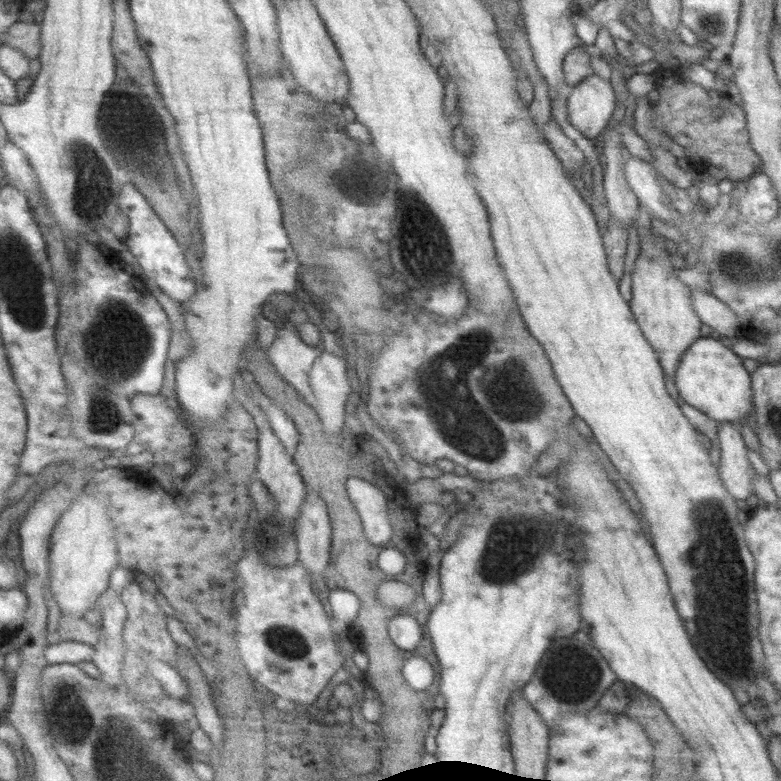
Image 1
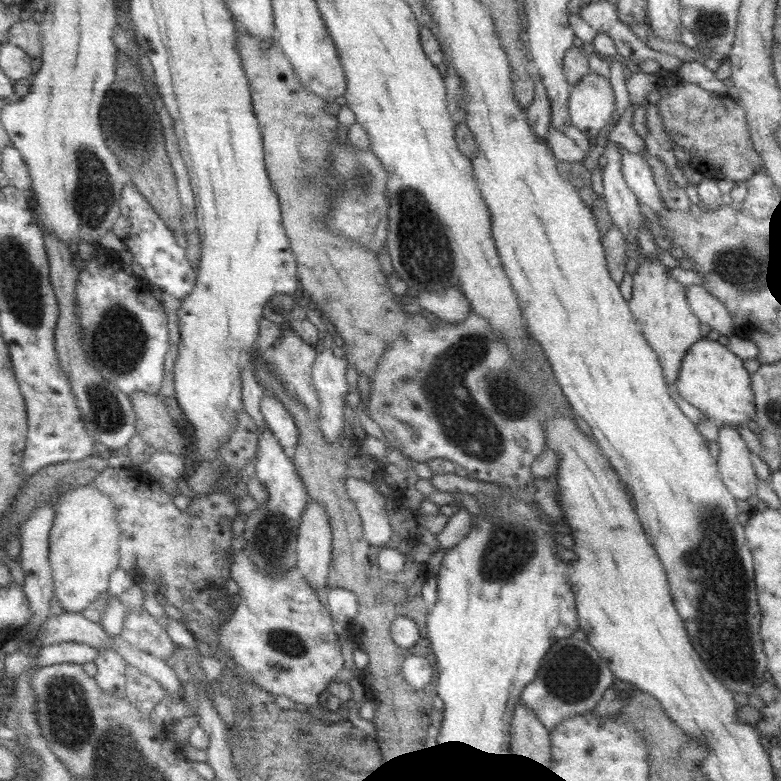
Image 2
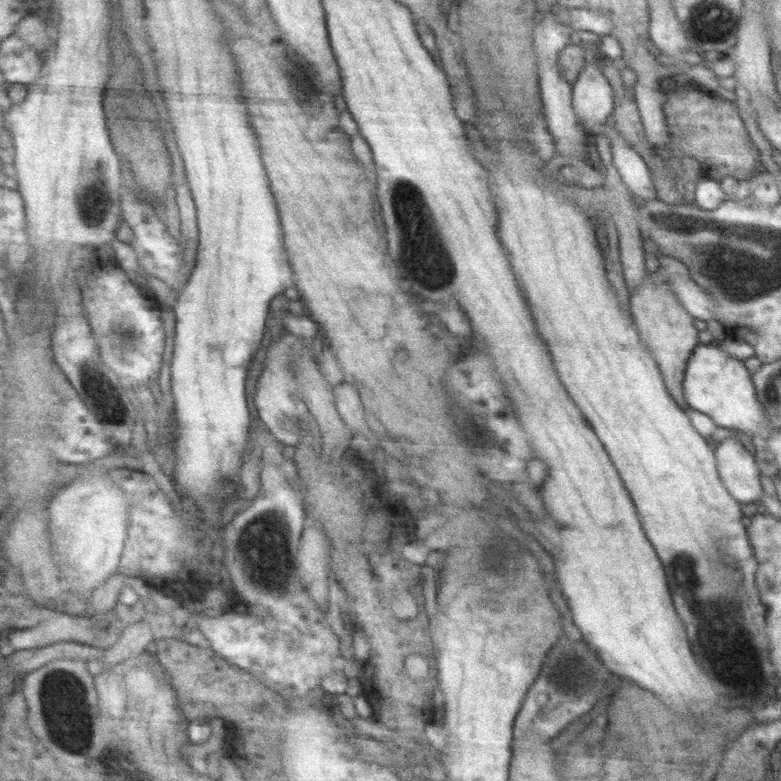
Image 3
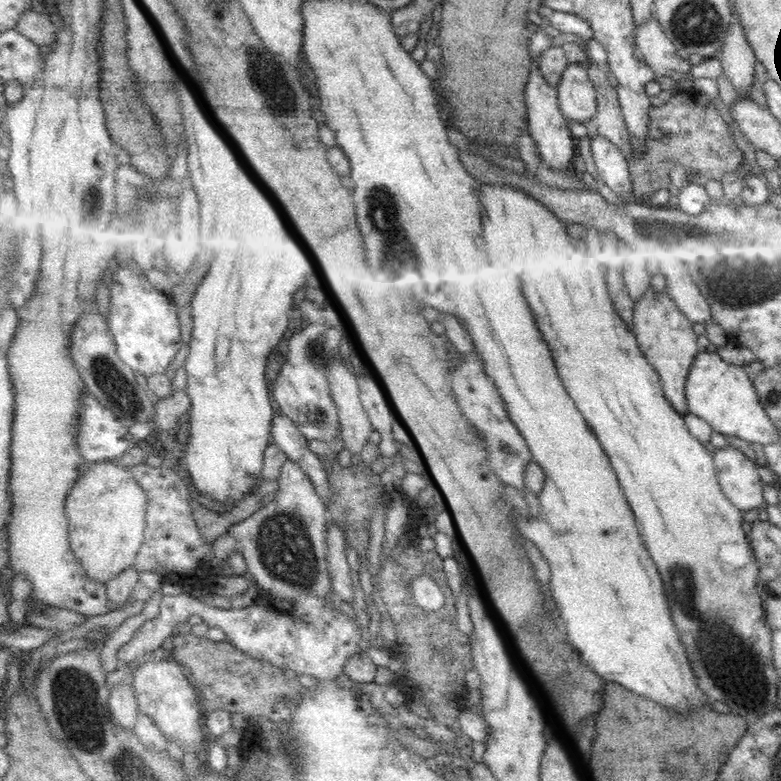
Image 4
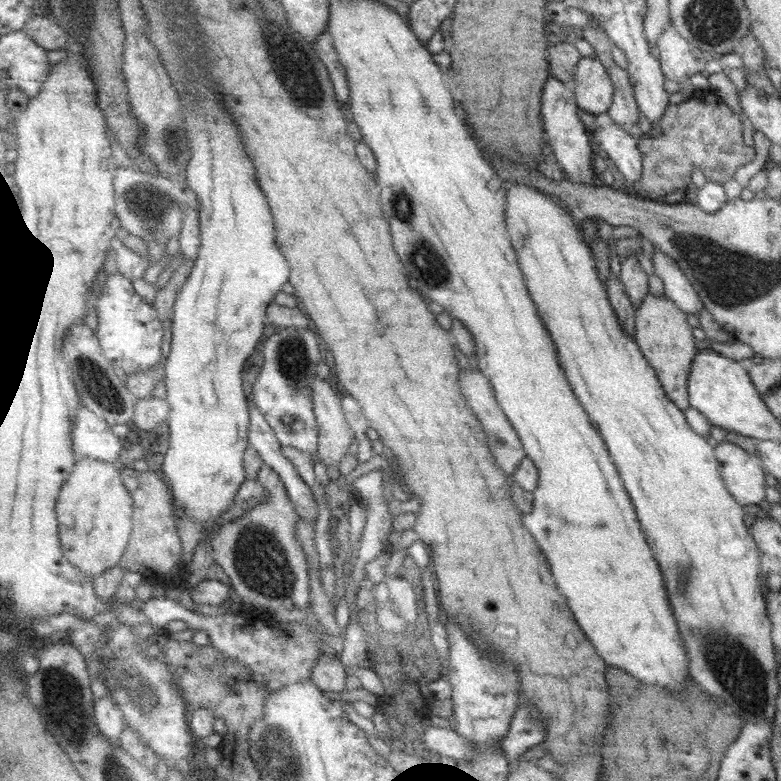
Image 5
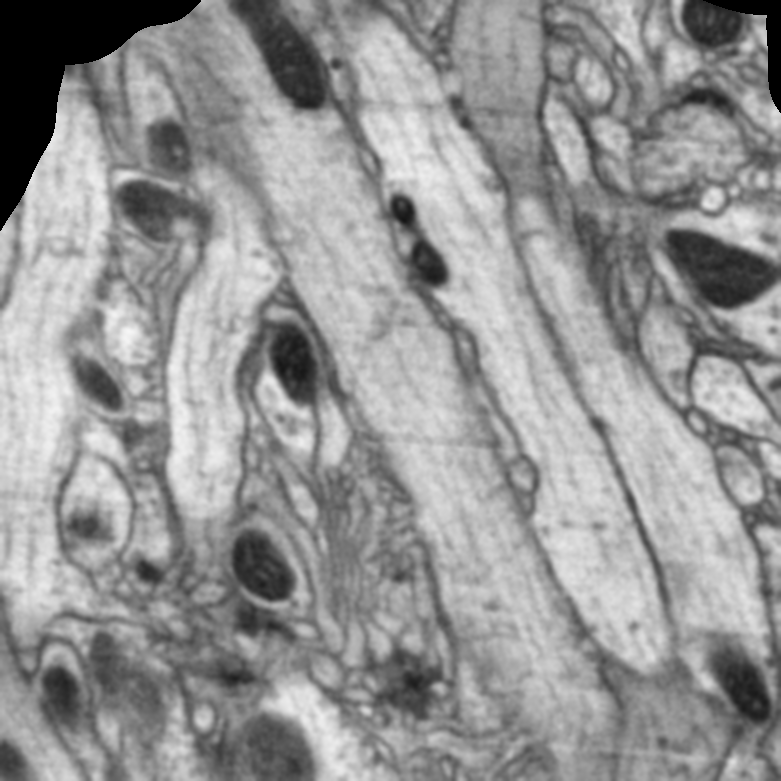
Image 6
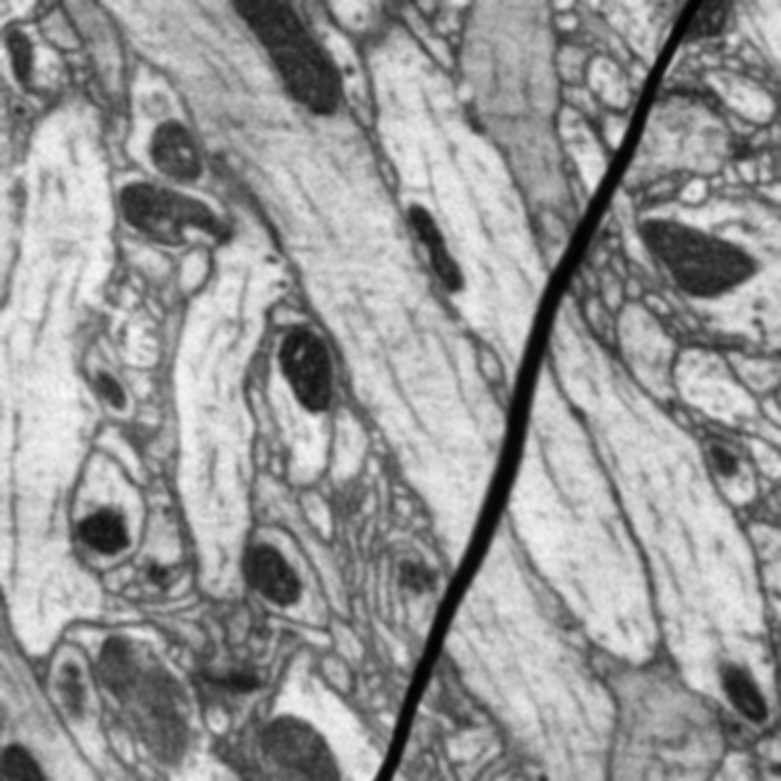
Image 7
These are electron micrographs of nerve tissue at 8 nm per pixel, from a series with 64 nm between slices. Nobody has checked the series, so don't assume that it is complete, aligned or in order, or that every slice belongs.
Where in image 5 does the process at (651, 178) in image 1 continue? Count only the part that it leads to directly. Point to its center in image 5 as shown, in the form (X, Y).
(622, 150)

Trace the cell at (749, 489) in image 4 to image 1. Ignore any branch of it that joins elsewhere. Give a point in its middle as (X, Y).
(735, 473)

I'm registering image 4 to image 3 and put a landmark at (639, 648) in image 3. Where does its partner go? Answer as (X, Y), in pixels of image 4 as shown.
(634, 657)

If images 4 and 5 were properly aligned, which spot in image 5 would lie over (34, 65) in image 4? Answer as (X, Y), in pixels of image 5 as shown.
(37, 69)

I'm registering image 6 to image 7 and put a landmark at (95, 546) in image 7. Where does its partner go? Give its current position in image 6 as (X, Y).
(83, 541)

